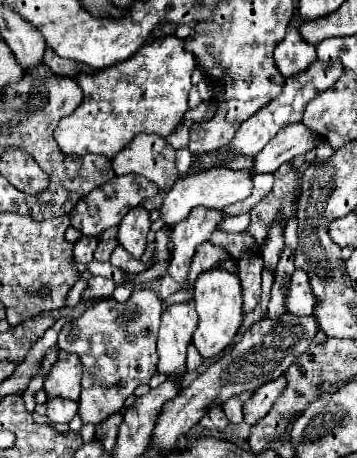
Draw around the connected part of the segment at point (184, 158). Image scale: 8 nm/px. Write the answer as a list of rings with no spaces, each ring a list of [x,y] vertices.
[[[182,148],[176,152],[176,168],[178,168],[178,174],[180,176],[186,176],[186,172],[190,170],[192,166],[192,154],[188,148]]]

